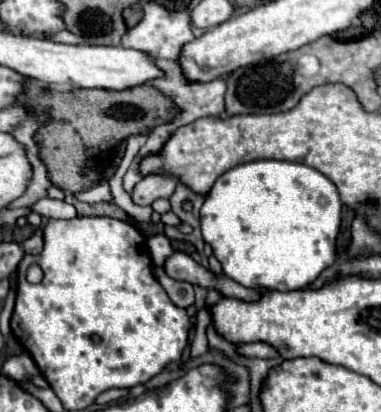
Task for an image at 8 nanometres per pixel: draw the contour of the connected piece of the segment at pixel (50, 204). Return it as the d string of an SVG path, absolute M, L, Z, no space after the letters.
M40 199L36 205L32 205L34 213L40 213L46 219L72 219L76 217L74 205L58 199Z

